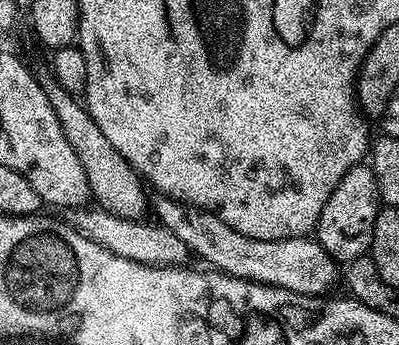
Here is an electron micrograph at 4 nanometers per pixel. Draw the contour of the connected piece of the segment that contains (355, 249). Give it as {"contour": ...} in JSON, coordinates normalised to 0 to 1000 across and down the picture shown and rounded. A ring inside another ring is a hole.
{"contour":[[[900,472],[870,493],[870,504],[850,516],[850,539],[830,551],[830,574],[820,574],[794,635],[789,693],[815,716],[820,736],[847,759],[872,759],[892,742],[912,742],[935,704],[935,658],[947,612],[950,571],[940,504],[922,472]]]}

